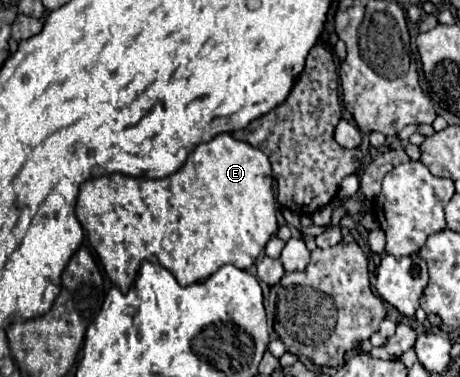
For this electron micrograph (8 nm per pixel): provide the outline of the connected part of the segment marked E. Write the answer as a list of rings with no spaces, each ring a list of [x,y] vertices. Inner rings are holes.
[[[222,133],[208,143],[200,143],[188,155],[184,167],[170,177],[144,179],[112,173],[86,181],[80,187],[76,217],[108,279],[120,291],[128,293],[142,261],[160,263],[178,279],[180,285],[204,283],[208,275],[226,263],[232,263],[238,269],[252,267],[268,239],[278,230],[276,203],[268,157],[260,149],[234,139],[230,133]]]

